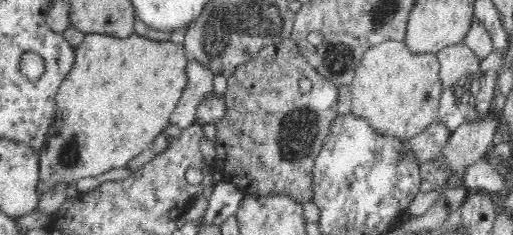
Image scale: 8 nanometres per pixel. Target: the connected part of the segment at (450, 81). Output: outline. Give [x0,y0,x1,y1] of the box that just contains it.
[436,41,480,88]

